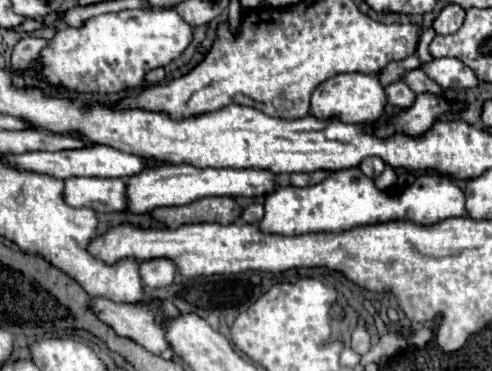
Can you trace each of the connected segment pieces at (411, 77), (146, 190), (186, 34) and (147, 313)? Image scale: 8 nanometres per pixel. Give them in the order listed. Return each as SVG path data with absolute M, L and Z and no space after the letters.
M416 69L416 71L410 71L410 73L406 73L404 75L404 81L408 83L408 87L414 91L414 93L432 93L432 95L442 95L444 93L444 89L436 83L436 81L432 81L424 71L420 71L420 69Z
M162 165L162 167L148 167L144 173L136 173L126 183L126 211L140 215L148 213L156 207L172 207L172 205L186 205L198 201L202 197L260 197L276 189L276 175L268 171L256 169L200 169L194 165Z
M172 9L162 11L120 11L120 13L106 13L100 17L88 19L80 29L76 27L62 27L52 43L42 51L42 75L52 83L66 89L74 89L78 93L118 93L128 87L138 87L144 81L144 73L154 67L164 67L174 61L192 41L192 27L180 21L178 13Z
M94 297L90 309L102 323L110 325L116 335L136 341L150 353L160 355L168 347L164 327L154 321L152 307L148 305L124 305L104 297Z

